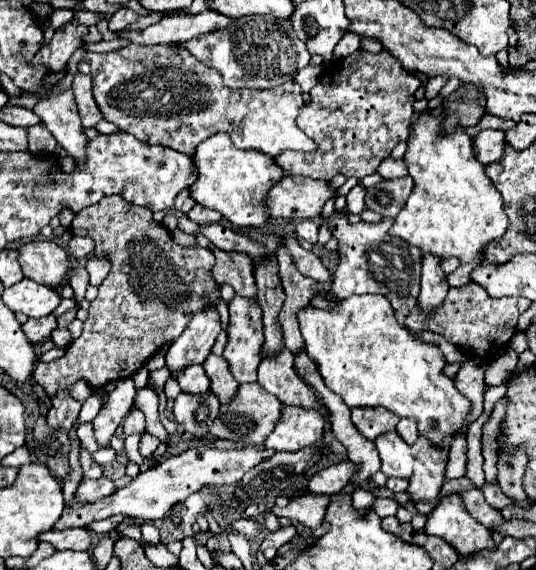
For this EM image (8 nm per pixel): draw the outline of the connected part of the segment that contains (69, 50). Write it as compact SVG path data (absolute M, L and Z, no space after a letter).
M67 23L65 27L55 31L53 39L43 49L39 49L39 53L33 57L31 65L43 65L49 73L63 71L69 57L73 55L73 51L83 45L85 33L87 33L85 25Z

